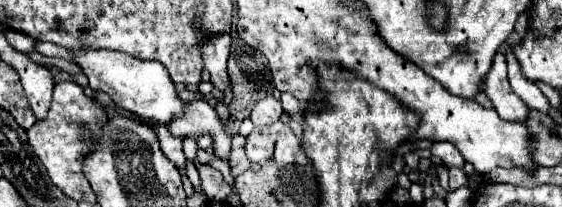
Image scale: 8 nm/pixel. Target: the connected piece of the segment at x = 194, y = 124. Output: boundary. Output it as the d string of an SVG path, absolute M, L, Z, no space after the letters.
M193 100L185 106L181 116L171 118L171 122L167 122L167 130L173 136L187 136L187 134L201 134L201 132L209 132L211 136L215 136L215 142L221 142L223 146L231 146L231 138L229 138L229 130L231 130L231 120L227 124L223 124L217 118L217 112L201 100Z

